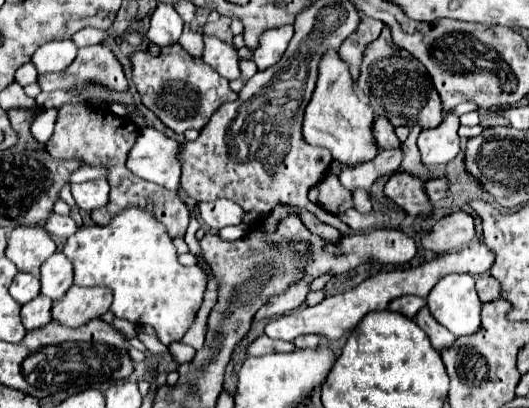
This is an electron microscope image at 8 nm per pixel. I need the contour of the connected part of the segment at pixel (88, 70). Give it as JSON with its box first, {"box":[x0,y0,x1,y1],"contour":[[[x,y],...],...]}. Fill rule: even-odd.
{"box":[37,45,127,91],"contour":[[[105,45],[83,47],[77,53],[77,59],[61,73],[43,73],[37,77],[41,91],[69,89],[75,91],[83,83],[95,81],[113,91],[125,91],[127,79],[123,75],[121,63]]]}

